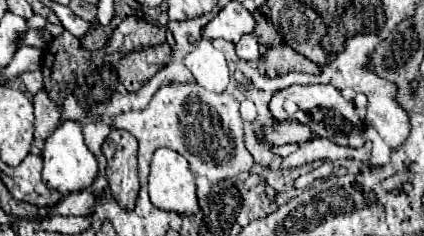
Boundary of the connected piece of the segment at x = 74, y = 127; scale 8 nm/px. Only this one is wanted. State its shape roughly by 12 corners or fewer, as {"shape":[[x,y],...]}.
{"shape":[[64,121],[46,139],[42,181],[60,195],[98,177],[82,127]]}

